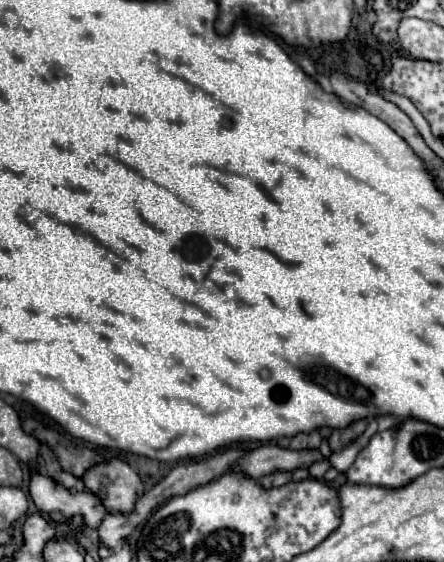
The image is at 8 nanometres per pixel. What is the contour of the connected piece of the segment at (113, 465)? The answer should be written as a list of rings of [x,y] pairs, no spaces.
[[[113,458],[91,466],[83,476],[89,492],[101,498],[111,514],[131,514],[137,500],[143,496],[143,482],[139,474],[123,460]]]

